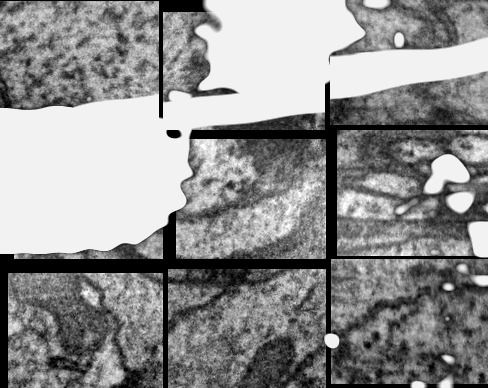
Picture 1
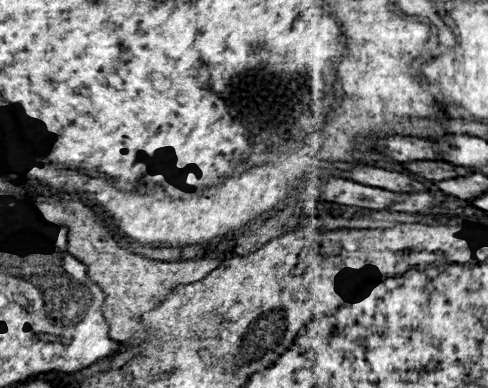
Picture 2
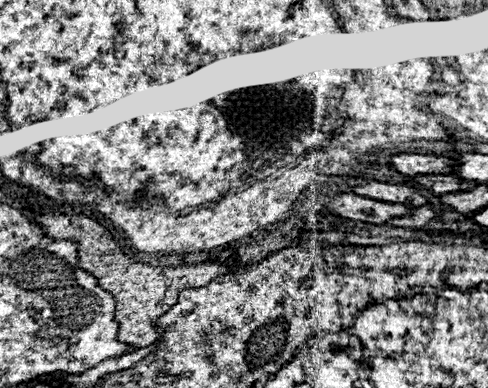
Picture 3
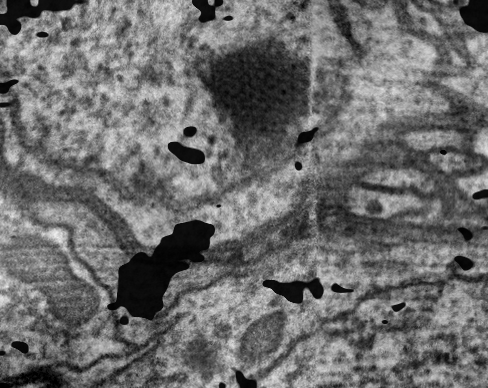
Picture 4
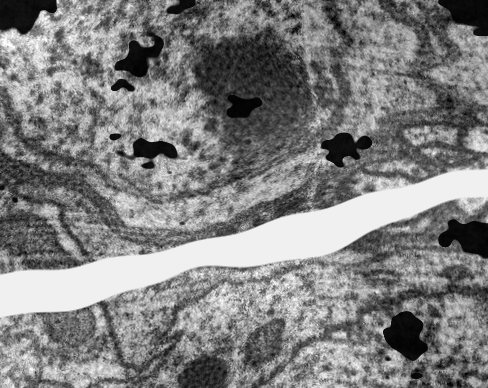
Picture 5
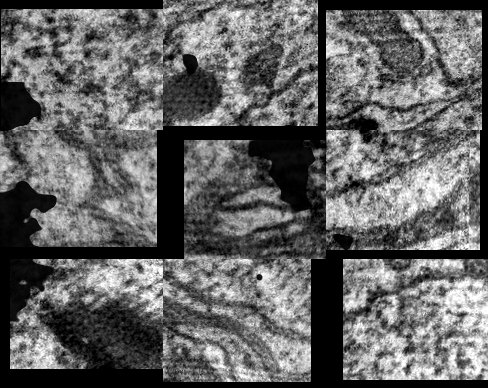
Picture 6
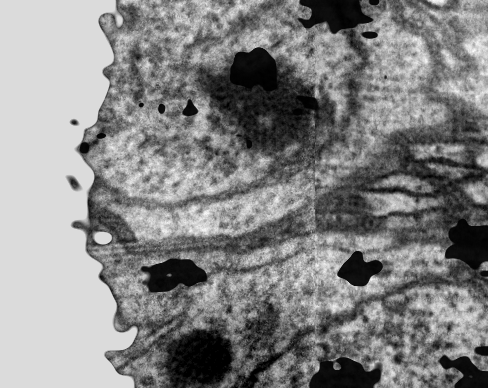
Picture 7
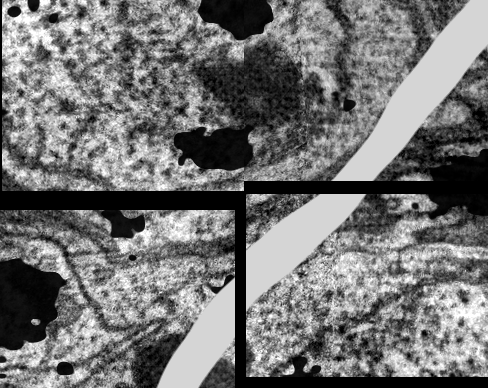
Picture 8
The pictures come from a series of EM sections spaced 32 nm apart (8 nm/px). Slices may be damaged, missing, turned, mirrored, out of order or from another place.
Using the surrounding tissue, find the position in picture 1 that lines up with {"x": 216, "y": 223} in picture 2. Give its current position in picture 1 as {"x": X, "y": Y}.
{"x": 231, "y": 247}

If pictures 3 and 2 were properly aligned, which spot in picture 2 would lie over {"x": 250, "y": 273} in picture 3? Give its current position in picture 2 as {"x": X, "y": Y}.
{"x": 246, "y": 266}

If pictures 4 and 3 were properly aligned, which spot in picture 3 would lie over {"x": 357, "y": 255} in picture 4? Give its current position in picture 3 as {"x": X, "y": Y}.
{"x": 353, "y": 258}

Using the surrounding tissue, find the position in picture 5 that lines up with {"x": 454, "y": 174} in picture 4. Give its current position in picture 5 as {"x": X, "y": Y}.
{"x": 442, "y": 164}

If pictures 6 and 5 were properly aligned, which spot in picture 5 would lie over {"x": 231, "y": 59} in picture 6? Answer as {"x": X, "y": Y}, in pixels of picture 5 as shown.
{"x": 235, "y": 339}

